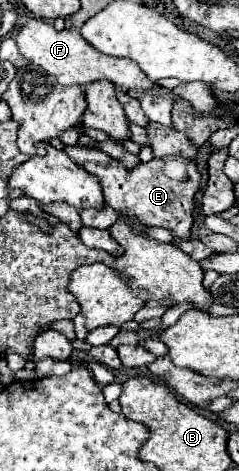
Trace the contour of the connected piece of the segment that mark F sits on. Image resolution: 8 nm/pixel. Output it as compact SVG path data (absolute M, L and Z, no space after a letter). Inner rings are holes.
M32 16L16 34L16 44L20 48L20 54L26 56L32 64L42 66L48 74L56 76L58 84L62 86L70 86L70 84L88 84L94 80L110 80L120 88L128 88L128 90L138 90L138 92L148 92L158 88L158 84L154 84L152 80L146 78L146 74L142 74L142 70L134 64L134 60L130 58L114 58L114 56L106 56L100 54L98 50L94 50L88 42L84 42L84 38L80 36L78 28L64 28L64 30L56 30L52 24L44 22L42 18Z

